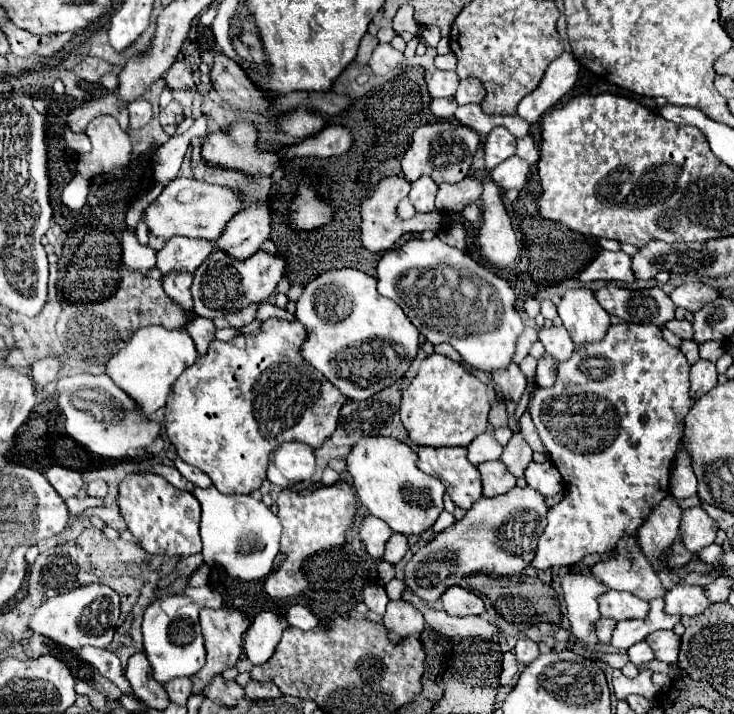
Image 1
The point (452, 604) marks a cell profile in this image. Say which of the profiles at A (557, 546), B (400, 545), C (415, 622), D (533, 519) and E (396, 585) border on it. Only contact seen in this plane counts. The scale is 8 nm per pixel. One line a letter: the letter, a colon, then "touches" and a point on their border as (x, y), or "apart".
A: apart
B: apart
C: apart
D: touches (452, 585)
E: apart

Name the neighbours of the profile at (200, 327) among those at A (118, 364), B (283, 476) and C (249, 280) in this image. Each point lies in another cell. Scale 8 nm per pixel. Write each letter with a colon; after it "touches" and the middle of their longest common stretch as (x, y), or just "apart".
A: touches (192, 341)
B: apart
C: touches (204, 317)

